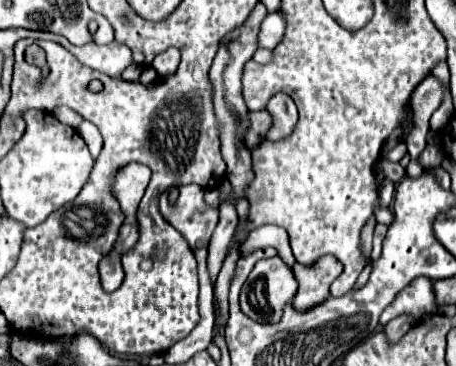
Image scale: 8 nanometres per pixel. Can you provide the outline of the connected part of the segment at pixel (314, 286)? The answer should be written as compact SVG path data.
M333 255L319 257L313 265L293 265L295 279L299 281L299 291L293 299L293 307L305 311L329 297L329 285L341 275L343 265Z

